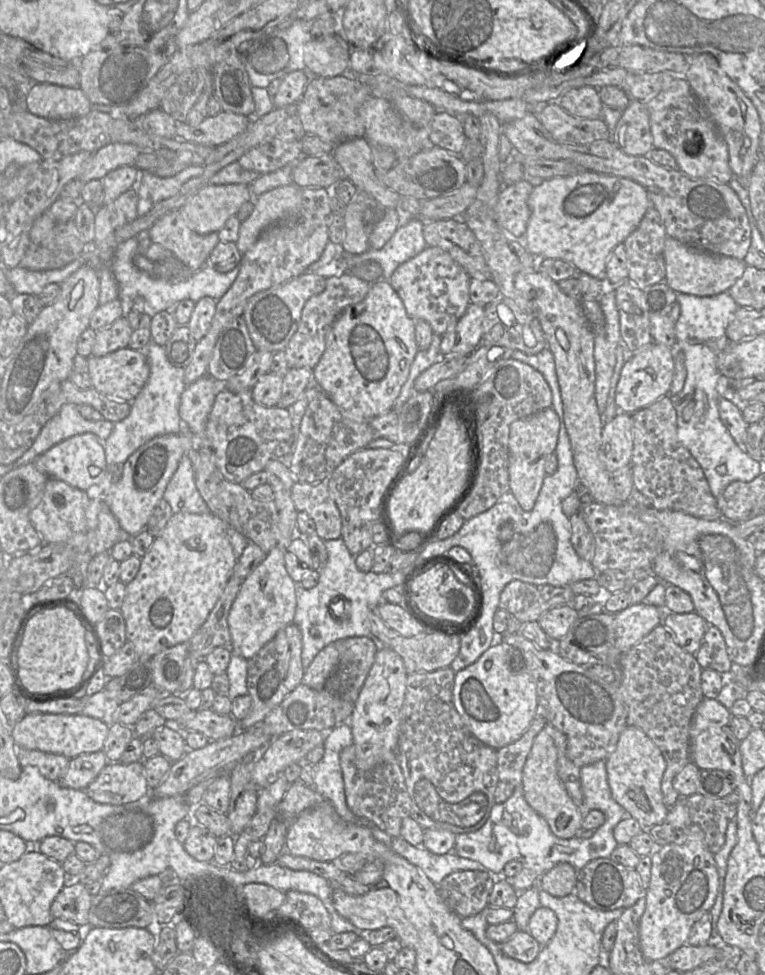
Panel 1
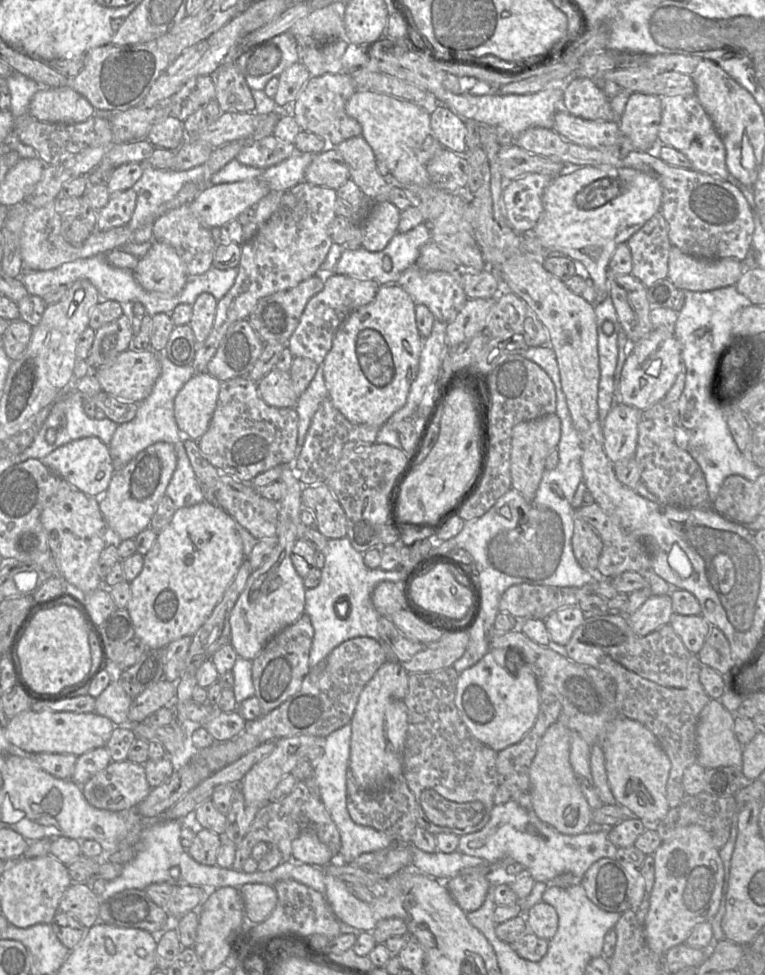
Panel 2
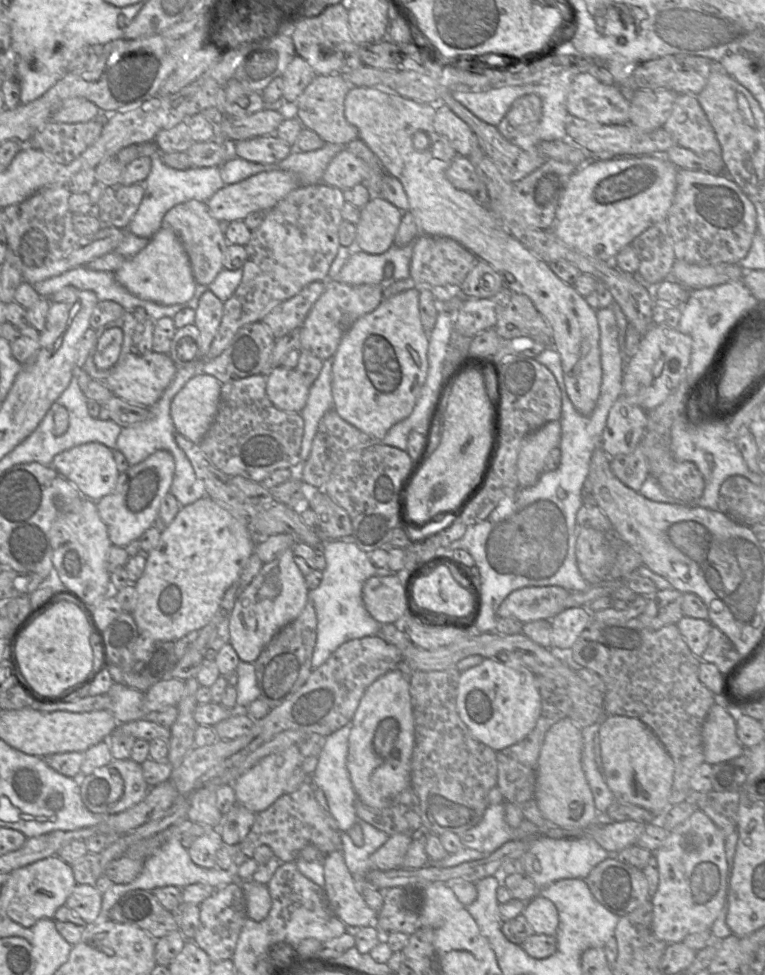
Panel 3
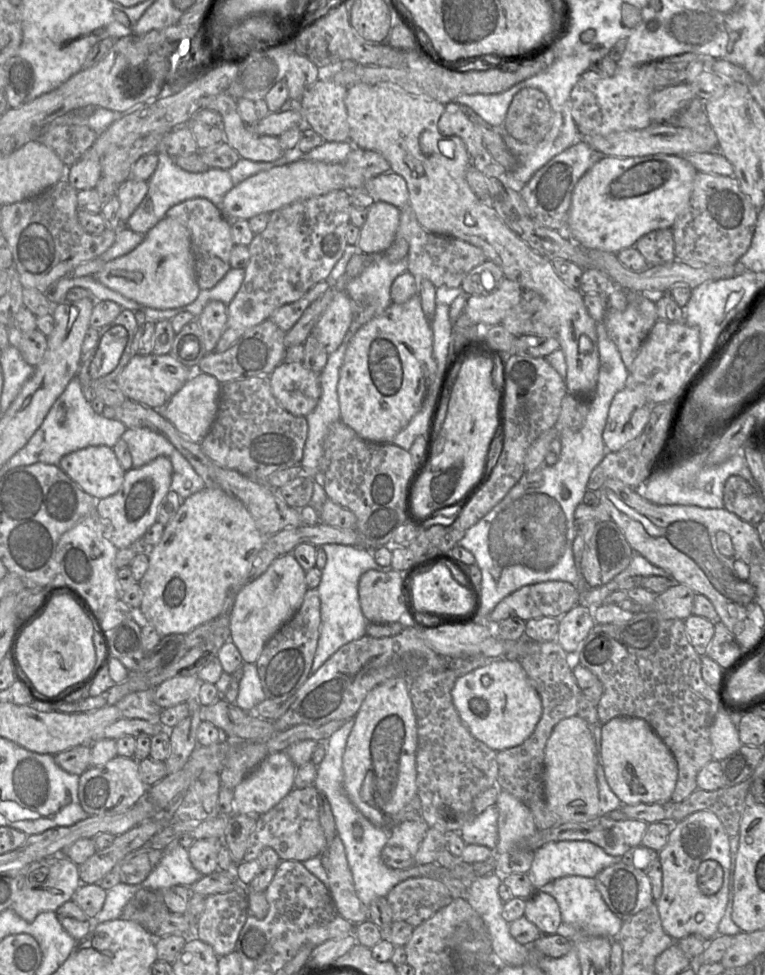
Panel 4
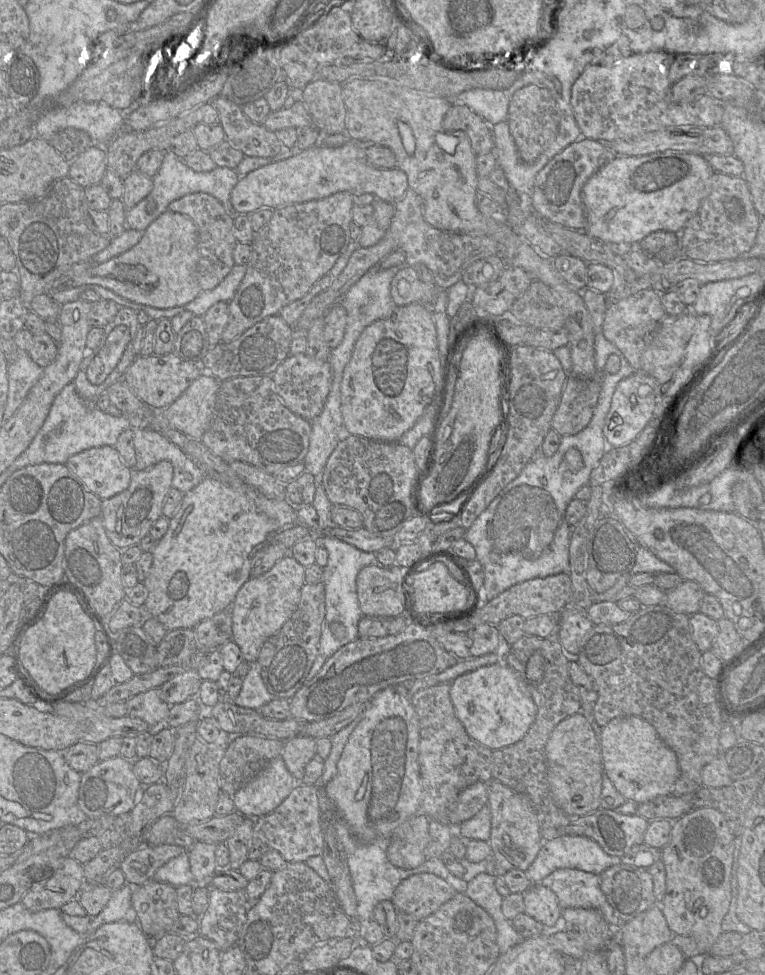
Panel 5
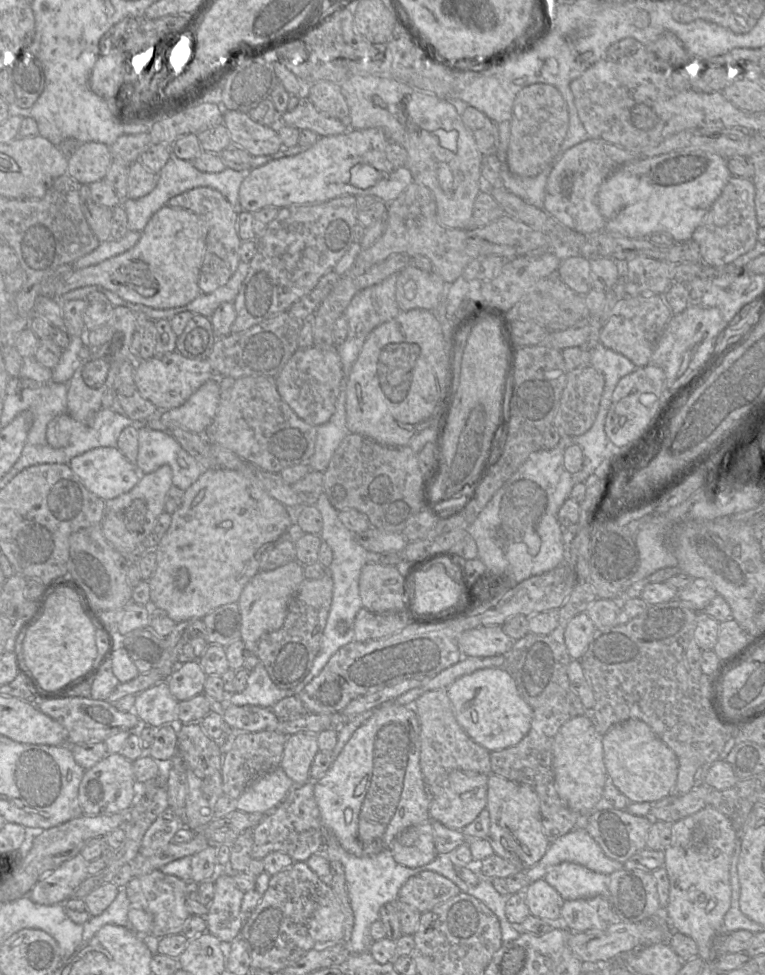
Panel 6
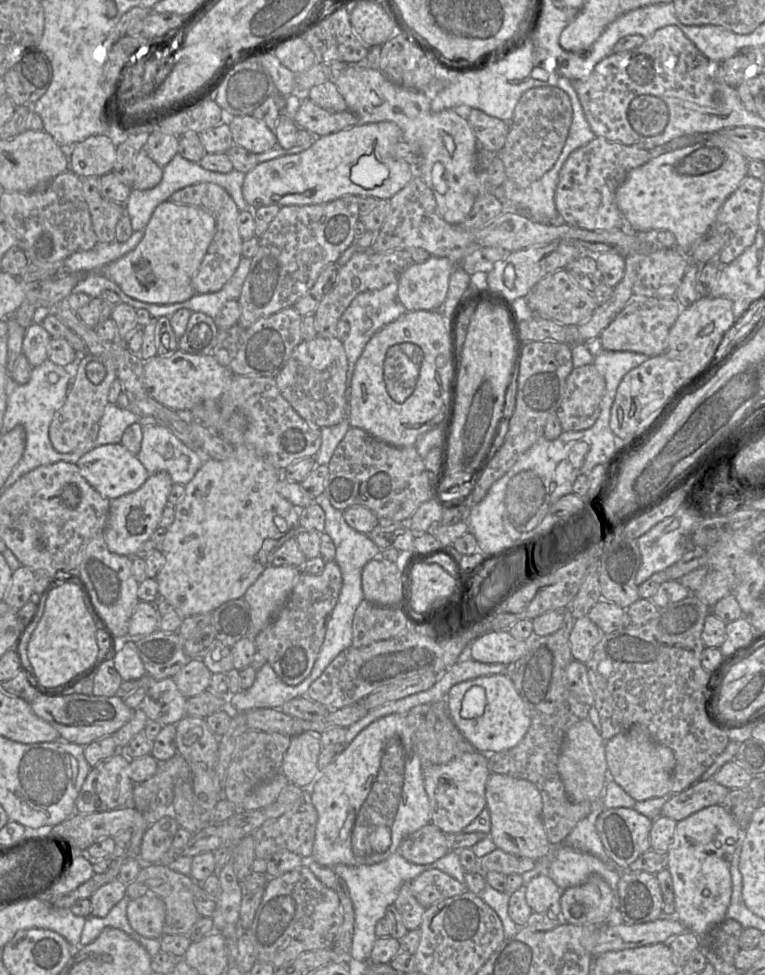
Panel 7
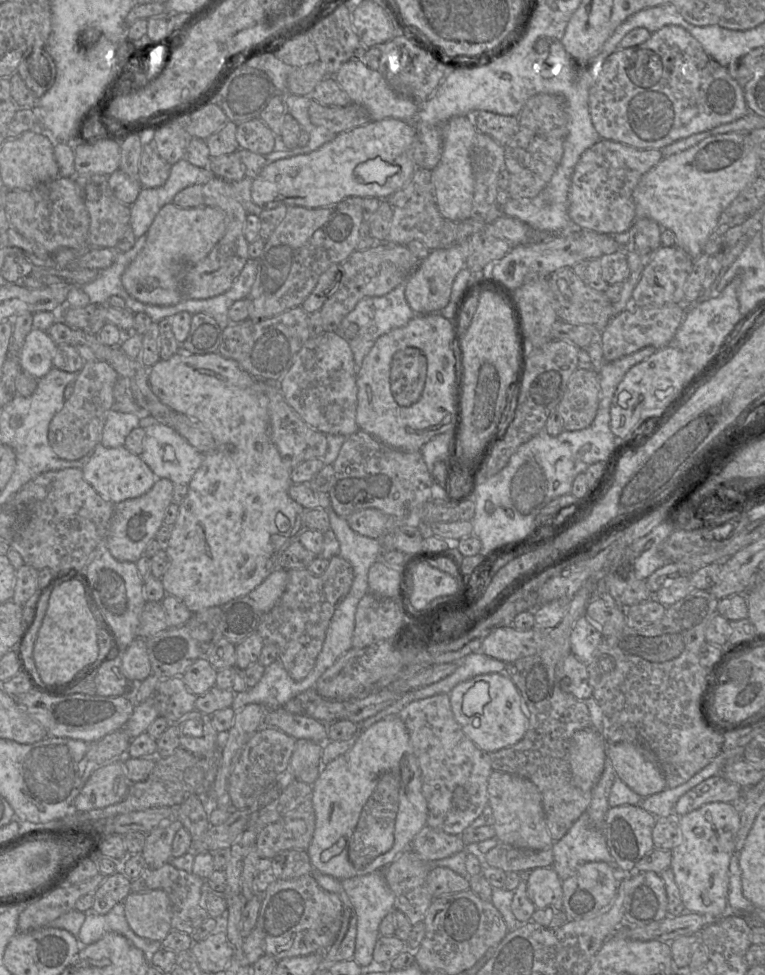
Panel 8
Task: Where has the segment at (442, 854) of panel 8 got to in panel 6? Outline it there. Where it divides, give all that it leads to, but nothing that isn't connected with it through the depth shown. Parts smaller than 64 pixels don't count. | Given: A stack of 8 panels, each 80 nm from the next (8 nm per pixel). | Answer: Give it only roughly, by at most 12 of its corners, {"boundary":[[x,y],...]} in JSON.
{"boundary":[[431,821],[406,828],[389,848],[417,868],[438,855]]}

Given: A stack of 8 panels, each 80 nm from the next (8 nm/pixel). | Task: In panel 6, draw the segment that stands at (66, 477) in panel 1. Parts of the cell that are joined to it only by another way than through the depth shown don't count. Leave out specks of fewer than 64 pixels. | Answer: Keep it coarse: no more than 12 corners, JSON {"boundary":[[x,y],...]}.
{"boundary":[[98,447],[68,463],[104,501],[141,478],[117,447]]}

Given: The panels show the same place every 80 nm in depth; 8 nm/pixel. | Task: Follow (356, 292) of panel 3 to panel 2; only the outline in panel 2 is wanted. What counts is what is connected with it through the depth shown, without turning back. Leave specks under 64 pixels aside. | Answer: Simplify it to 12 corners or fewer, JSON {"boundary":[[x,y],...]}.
{"boundary":[[336,273],[286,346],[322,364],[339,327],[381,284]]}

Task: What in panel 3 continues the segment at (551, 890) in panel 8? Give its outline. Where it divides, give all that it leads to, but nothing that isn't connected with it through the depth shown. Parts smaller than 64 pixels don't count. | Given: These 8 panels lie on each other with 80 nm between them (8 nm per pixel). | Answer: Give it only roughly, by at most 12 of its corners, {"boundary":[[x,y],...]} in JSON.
{"boundary":[[537,895],[522,912],[536,934],[555,936],[559,913]]}

